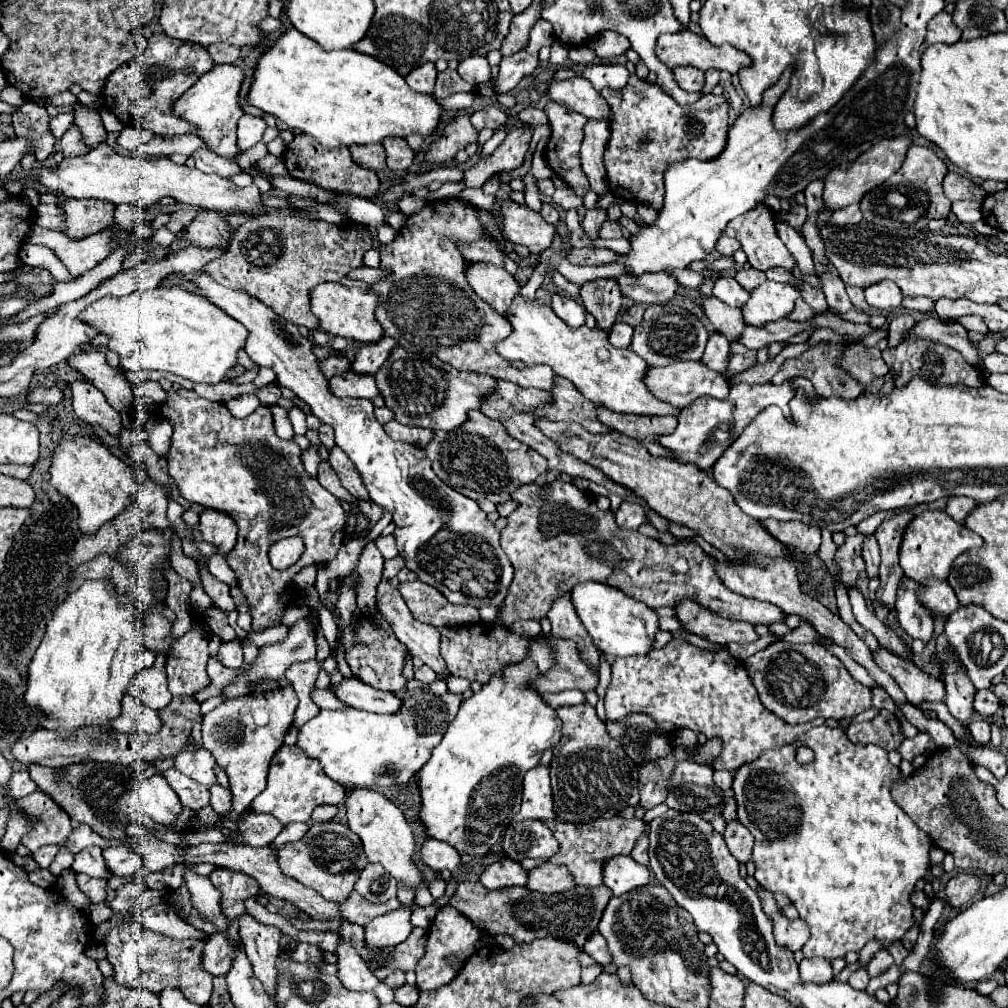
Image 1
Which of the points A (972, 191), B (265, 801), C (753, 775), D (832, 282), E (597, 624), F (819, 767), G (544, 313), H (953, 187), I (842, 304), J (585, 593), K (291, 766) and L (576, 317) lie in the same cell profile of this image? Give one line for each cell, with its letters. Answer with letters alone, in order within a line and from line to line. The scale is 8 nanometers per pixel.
A H
B K
C F
D I
E J
G
L

